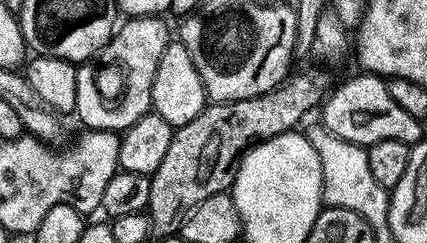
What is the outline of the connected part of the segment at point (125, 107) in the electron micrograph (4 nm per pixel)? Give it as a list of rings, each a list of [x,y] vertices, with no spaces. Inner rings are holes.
[[[132,16],[124,20],[128,22],[121,21],[116,33],[100,51],[97,66],[76,66],[78,96],[74,114],[80,117],[81,127],[123,132],[152,110],[154,72],[158,72],[158,60],[162,60],[162,52],[170,41],[164,20],[160,16]]]

